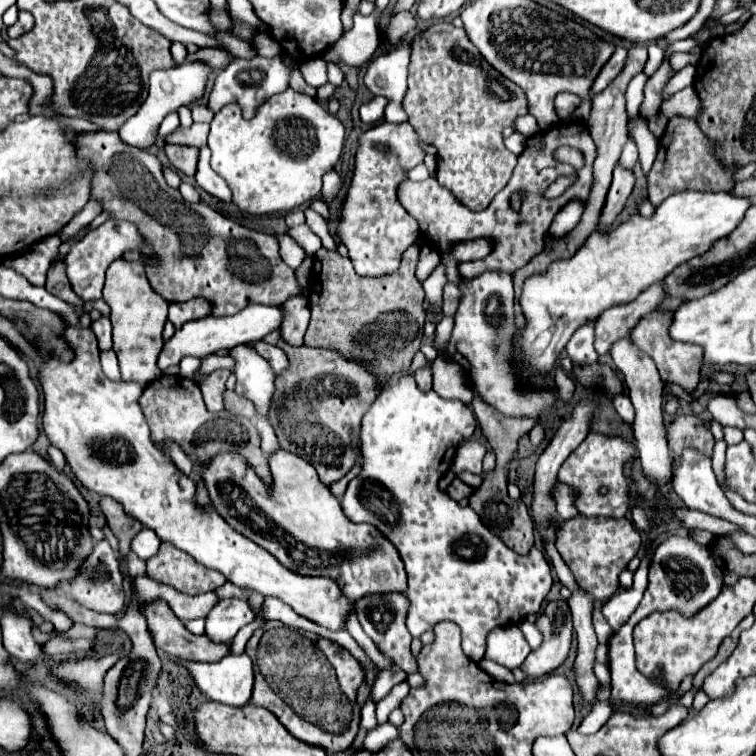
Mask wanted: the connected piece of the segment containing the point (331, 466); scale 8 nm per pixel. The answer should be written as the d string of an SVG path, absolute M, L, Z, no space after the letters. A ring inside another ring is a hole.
M280 342L280 348L288 354L290 366L286 372L282 372L276 378L276 396L272 400L270 408L270 424L278 436L280 448L290 450L304 460L308 460L320 480L324 484L330 484L334 480L340 480L346 476L346 472L352 470L352 466L358 464L360 458L360 420L372 406L372 402L378 398L378 384L372 374L368 374L362 366L346 360L336 350L330 348L294 348L286 342Z

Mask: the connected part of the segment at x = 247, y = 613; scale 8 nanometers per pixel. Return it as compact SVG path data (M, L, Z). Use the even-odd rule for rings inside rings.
M220 600L206 616L206 636L214 642L230 642L236 632L254 620L254 610L248 600Z

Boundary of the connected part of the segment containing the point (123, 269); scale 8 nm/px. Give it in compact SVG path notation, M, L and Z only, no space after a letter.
M122 260L112 262L106 270L106 284L104 284L104 300L108 302L112 314L110 322L114 328L114 352L120 364L120 376L124 382L138 382L140 386L150 384L162 376L160 368L156 366L158 354L162 350L162 328L168 316L168 304L162 296L158 296L144 272L144 266L136 260Z

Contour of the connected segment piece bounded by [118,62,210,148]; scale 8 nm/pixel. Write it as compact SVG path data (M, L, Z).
M182 62L180 68L170 68L170 70L156 70L150 74L150 96L146 98L146 102L142 104L142 108L138 110L136 116L132 116L120 130L120 138L130 144L130 146L138 146L138 148L148 148L150 144L154 144L156 138L156 130L160 126L160 122L164 120L164 116L168 112L176 112L182 104L192 104L194 100L202 98L204 94L204 86L206 86L206 78L210 74L210 66L202 64L202 62Z

